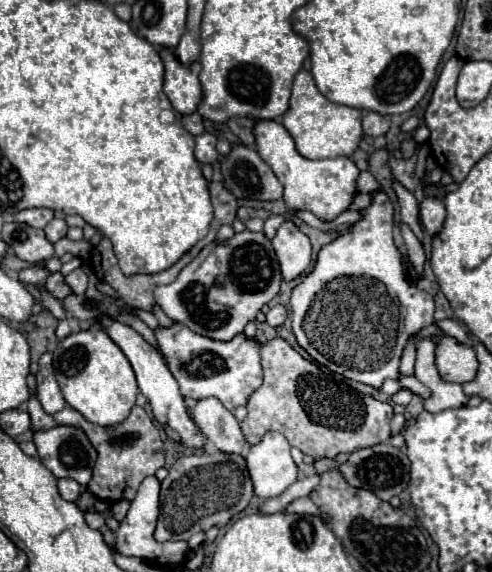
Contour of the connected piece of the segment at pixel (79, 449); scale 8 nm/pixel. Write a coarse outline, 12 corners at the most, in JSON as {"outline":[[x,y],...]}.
{"outline":[[76,426],[34,432],[56,478],[90,482],[98,454]]}

